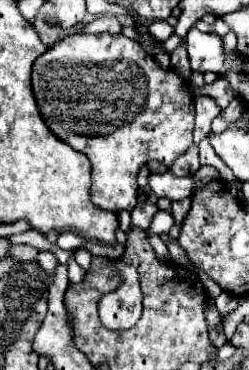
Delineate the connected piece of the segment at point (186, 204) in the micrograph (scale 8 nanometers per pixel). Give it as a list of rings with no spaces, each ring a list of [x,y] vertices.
[[[181,199],[181,201],[175,201],[173,203],[173,217],[175,217],[175,223],[177,225],[183,221],[183,217],[189,211],[189,207],[191,207],[191,199]]]

